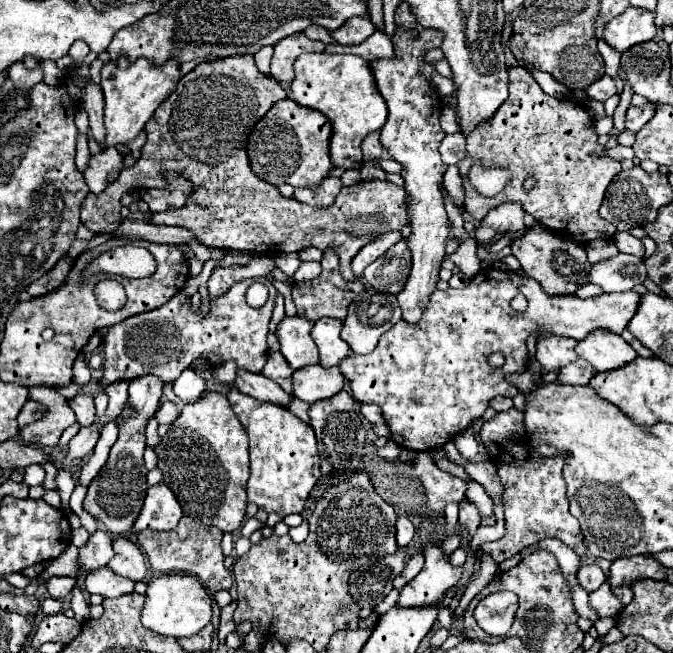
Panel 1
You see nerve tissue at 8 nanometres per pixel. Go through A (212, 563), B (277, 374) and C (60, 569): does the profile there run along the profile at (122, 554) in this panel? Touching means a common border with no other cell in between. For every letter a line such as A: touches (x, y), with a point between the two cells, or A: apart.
A: touches (143, 554)
B: apart
C: apart

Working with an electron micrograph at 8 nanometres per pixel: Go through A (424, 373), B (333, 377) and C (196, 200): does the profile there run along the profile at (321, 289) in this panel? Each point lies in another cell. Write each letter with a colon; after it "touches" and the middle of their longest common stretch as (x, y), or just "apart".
A: apart
B: apart
C: touches (339, 265)

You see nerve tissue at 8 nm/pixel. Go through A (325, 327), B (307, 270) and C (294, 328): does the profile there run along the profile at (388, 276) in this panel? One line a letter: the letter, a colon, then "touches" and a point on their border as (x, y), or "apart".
A: apart
B: apart
C: apart

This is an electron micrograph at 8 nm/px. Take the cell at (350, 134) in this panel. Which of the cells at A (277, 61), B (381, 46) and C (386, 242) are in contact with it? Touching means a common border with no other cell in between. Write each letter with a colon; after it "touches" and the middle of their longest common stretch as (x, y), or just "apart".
A: touches (298, 57)
B: touches (348, 53)
C: apart

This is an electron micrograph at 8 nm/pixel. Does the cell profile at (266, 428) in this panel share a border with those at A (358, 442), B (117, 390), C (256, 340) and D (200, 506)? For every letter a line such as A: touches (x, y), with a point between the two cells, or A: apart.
A: touches (317, 448)
B: apart
C: apart
D: touches (248, 442)

